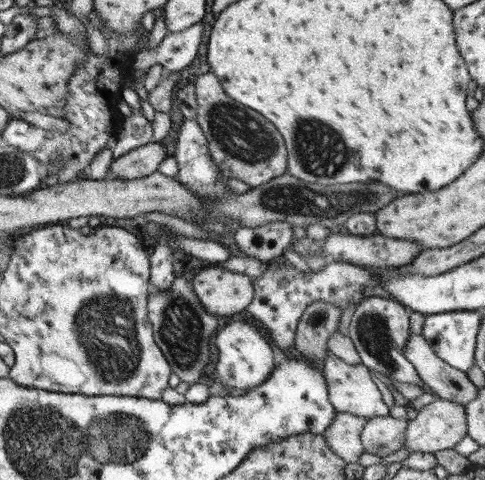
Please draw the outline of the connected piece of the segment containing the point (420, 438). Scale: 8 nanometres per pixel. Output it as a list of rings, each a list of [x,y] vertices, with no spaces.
[[[440,398],[421,408],[405,430],[404,447],[410,453],[451,449],[468,436],[466,406]]]

